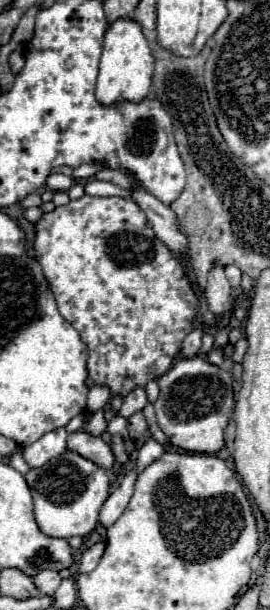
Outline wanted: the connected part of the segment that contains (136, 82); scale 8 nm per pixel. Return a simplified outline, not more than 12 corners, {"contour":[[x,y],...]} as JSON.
{"contour":[[139,23],[109,25],[95,97],[143,101],[153,55]]}

